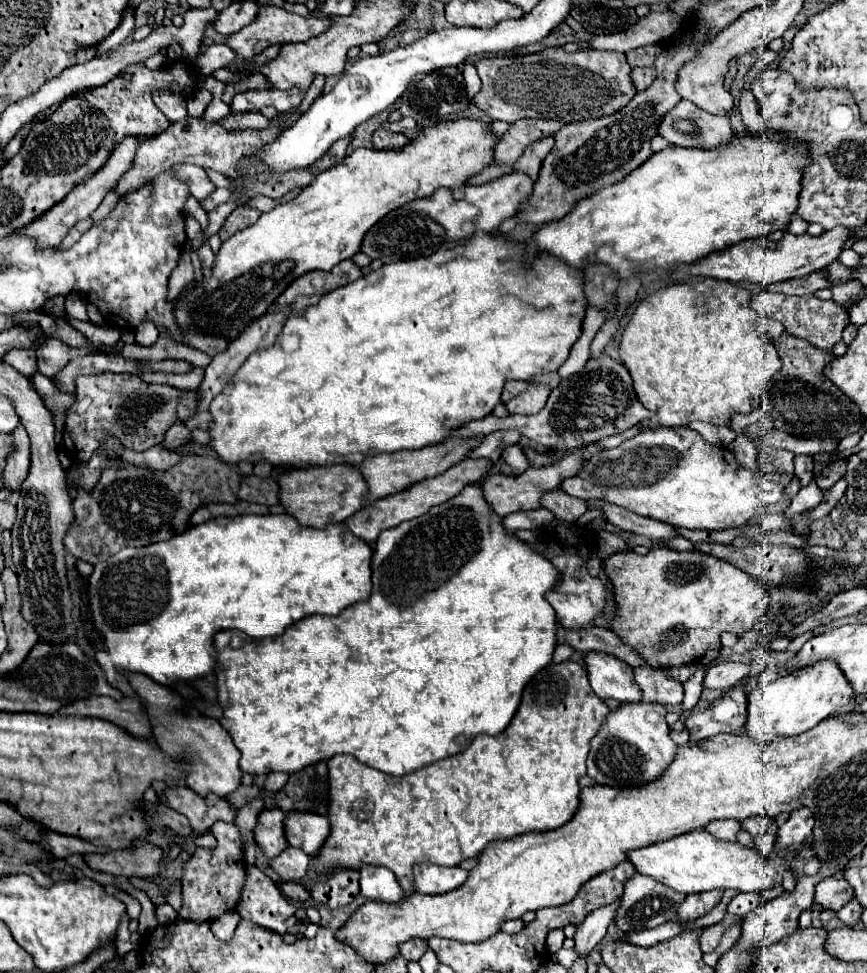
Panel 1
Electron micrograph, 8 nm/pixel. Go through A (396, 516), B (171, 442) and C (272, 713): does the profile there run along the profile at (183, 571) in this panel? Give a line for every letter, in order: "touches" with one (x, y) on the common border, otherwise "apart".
A: touches (357, 536)
B: apart
C: touches (297, 620)

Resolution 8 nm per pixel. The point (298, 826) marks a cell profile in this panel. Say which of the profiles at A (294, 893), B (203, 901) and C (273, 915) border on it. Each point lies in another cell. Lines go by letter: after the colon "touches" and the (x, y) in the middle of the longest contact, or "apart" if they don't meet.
A: apart
B: apart
C: apart

